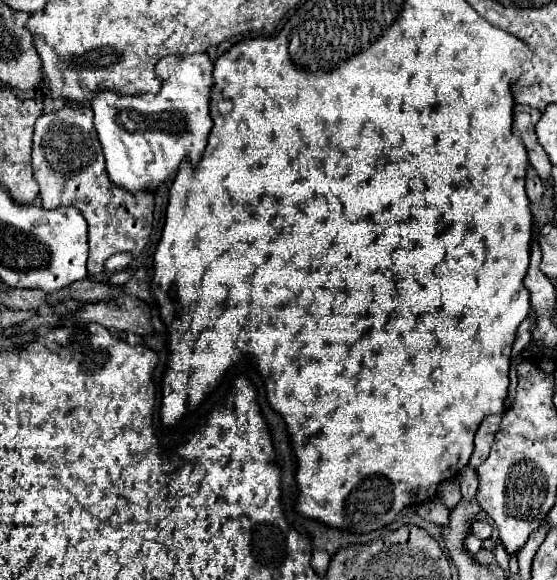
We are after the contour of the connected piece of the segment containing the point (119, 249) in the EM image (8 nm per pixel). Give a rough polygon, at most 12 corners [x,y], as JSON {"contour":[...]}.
{"contour":[[91,107],[41,115],[33,173],[45,209],[89,225],[89,275],[143,251],[151,191],[105,175]]}

